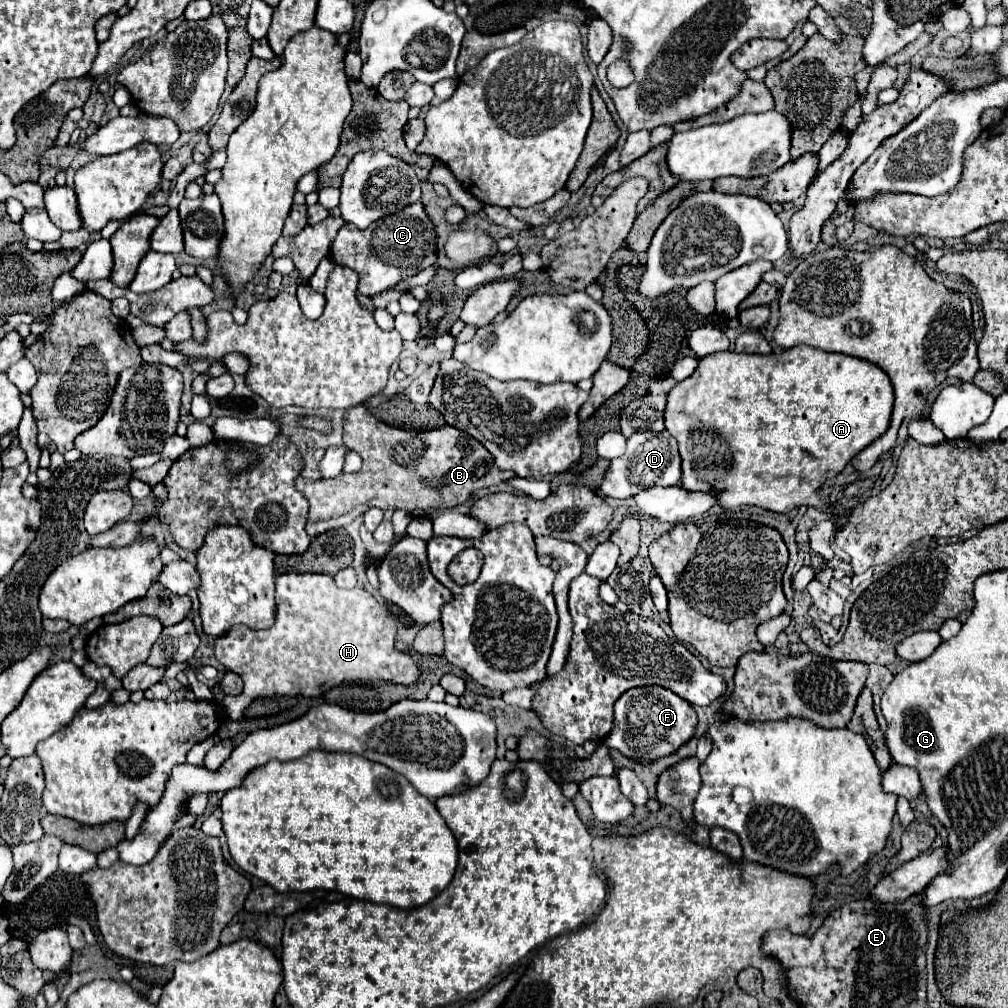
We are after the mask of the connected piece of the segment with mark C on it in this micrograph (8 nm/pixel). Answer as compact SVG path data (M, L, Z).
M414 203L410 207L404 207L402 211L378 219L374 225L368 229L356 229L352 223L346 223L330 249L330 257L336 265L350 267L358 273L358 291L362 295L376 295L398 281L412 277L420 273L422 269L434 265L436 261L436 235L434 229L424 213L422 203Z

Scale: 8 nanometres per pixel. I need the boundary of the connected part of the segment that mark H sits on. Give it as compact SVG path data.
M284 573L276 579L276 621L270 629L254 631L246 625L234 625L228 633L214 641L216 659L244 681L244 691L236 697L224 697L220 707L226 719L240 719L242 711L256 697L272 695L304 695L318 697L344 681L390 681L398 685L414 685L420 679L420 665L394 647L396 623L388 611L362 587L340 589L330 575L318 573Z

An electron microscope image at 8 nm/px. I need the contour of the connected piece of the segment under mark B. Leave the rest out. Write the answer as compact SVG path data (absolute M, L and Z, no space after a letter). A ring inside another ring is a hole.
M364 405L350 407L346 411L344 443L362 457L362 469L358 473L352 473L352 475L344 473L334 479L320 479L320 481L310 481L306 477L296 479L298 491L310 503L310 515L308 515L308 523L306 523L306 531L310 537L326 533L330 529L346 527L348 523L352 523L356 517L360 517L370 507L392 509L392 511L406 509L408 513L414 513L414 511L430 513L430 511L452 509L456 505L466 503L478 489L492 487L498 481L506 481L506 479L514 477L512 471L496 473L490 453L476 439L470 439L470 435L466 435L464 431L458 431L450 425L444 425L442 429L434 429L434 431L420 431L420 433L396 429L396 427L390 427L390 425L378 421L374 415L370 415L370 411ZM406 455L420 455L420 457L414 461L414 465L406 465ZM432 479L438 479L438 487L430 487Z

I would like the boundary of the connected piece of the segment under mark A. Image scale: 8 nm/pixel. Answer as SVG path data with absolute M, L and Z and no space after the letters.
M796 345L790 349L784 349L780 353L770 353L770 355L746 355L746 353L736 353L736 351L726 351L726 353L714 353L706 355L700 359L696 371L674 385L674 389L668 393L666 401L666 411L664 411L664 423L666 431L676 437L680 455L682 455L682 487L688 491L706 491L706 493L716 493L718 503L724 509L734 509L740 505L758 505L776 513L788 513L794 507L800 505L818 505L816 489L830 477L836 477L846 463L858 455L868 443L874 443L880 435L886 433L890 427L890 417L892 417L892 407L894 407L894 389L886 373L882 369L866 359L858 357L848 357L842 353L826 353L822 349L814 349L810 345Z

